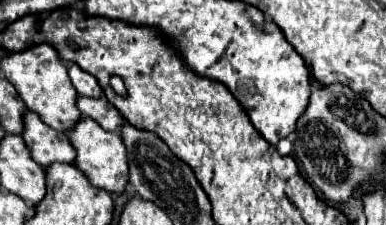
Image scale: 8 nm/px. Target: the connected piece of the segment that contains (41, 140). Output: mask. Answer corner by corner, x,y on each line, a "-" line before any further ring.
29,109
23,113
21,137
23,137
31,157
43,167
57,163
57,161
71,163
75,159
75,149
71,149
71,143
67,141
67,137
63,137
63,133
45,125
39,119
39,115

